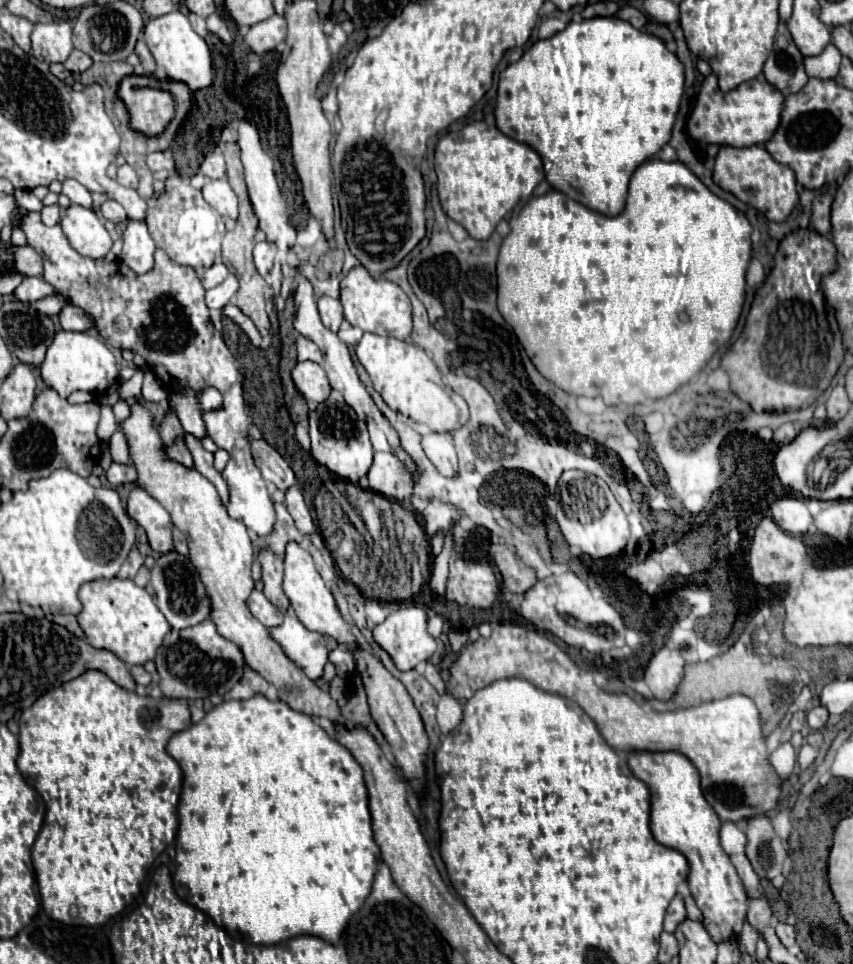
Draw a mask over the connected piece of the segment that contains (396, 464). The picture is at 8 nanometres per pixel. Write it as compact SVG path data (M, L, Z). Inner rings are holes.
M376 452L374 464L368 472L370 490L402 502L412 494L410 474L400 466L400 460L392 452Z

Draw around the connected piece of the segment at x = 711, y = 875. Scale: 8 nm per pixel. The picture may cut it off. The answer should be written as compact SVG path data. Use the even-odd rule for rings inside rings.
M630 752L628 764L636 778L650 790L650 828L654 838L684 854L690 864L688 886L696 906L704 914L704 928L710 938L716 944L736 938L746 920L746 890L728 854L720 846L720 818L702 796L698 770L678 752Z

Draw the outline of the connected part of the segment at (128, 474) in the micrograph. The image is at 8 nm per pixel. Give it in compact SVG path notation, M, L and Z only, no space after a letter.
M112 462L108 472L106 472L106 478L114 486L118 486L118 484L132 484L132 482L136 482L136 468L134 468L132 462L128 462L128 464Z

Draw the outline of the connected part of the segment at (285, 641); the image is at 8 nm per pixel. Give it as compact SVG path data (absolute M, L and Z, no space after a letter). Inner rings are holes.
M292 608L284 614L284 622L276 628L270 628L270 636L282 646L286 656L304 670L310 680L318 680L324 674L328 662L326 640L322 634L308 630Z

